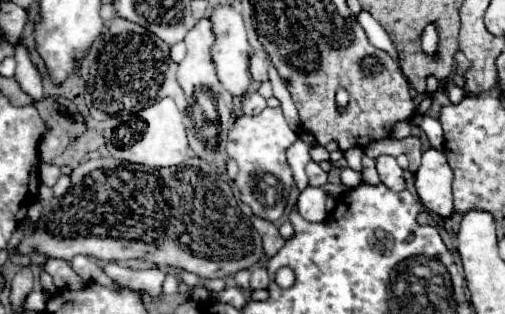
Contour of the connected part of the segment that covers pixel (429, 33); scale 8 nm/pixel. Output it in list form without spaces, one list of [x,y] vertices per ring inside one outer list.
[[[429,23],[421,35],[421,49],[429,55],[435,57],[437,55],[437,45],[439,45],[439,29],[435,23]]]

